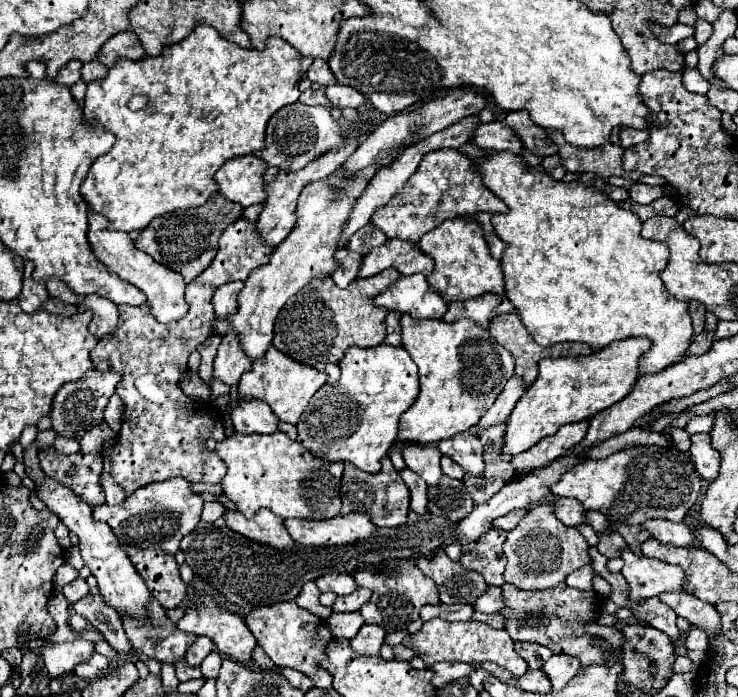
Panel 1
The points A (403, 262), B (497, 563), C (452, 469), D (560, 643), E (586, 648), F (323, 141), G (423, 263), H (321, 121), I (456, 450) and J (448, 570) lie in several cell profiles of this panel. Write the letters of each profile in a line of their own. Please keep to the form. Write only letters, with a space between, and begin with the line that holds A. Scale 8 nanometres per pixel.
A G
B
C
D E
F H
I
J

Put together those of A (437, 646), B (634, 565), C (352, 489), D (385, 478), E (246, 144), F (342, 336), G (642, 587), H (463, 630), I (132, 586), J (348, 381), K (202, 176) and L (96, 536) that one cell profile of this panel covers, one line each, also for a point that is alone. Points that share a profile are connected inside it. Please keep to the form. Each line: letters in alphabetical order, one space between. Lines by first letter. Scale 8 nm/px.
A H
B G
C D
E K
F
I L
J

